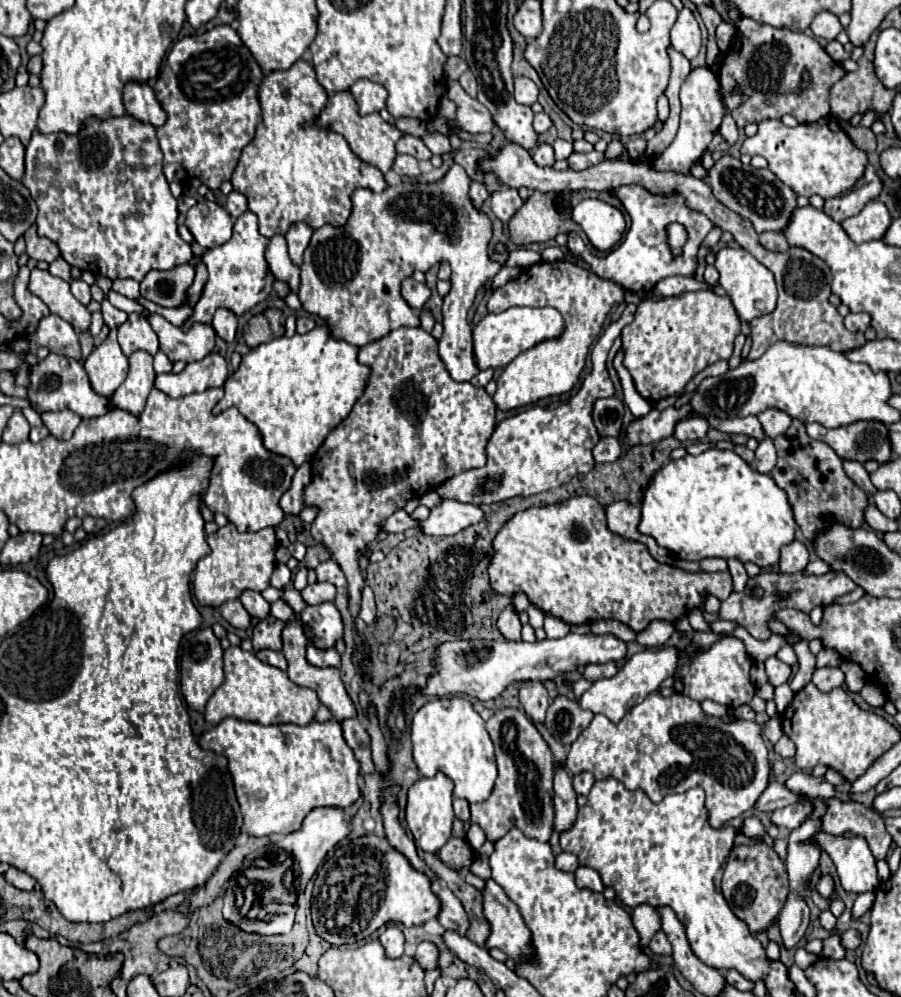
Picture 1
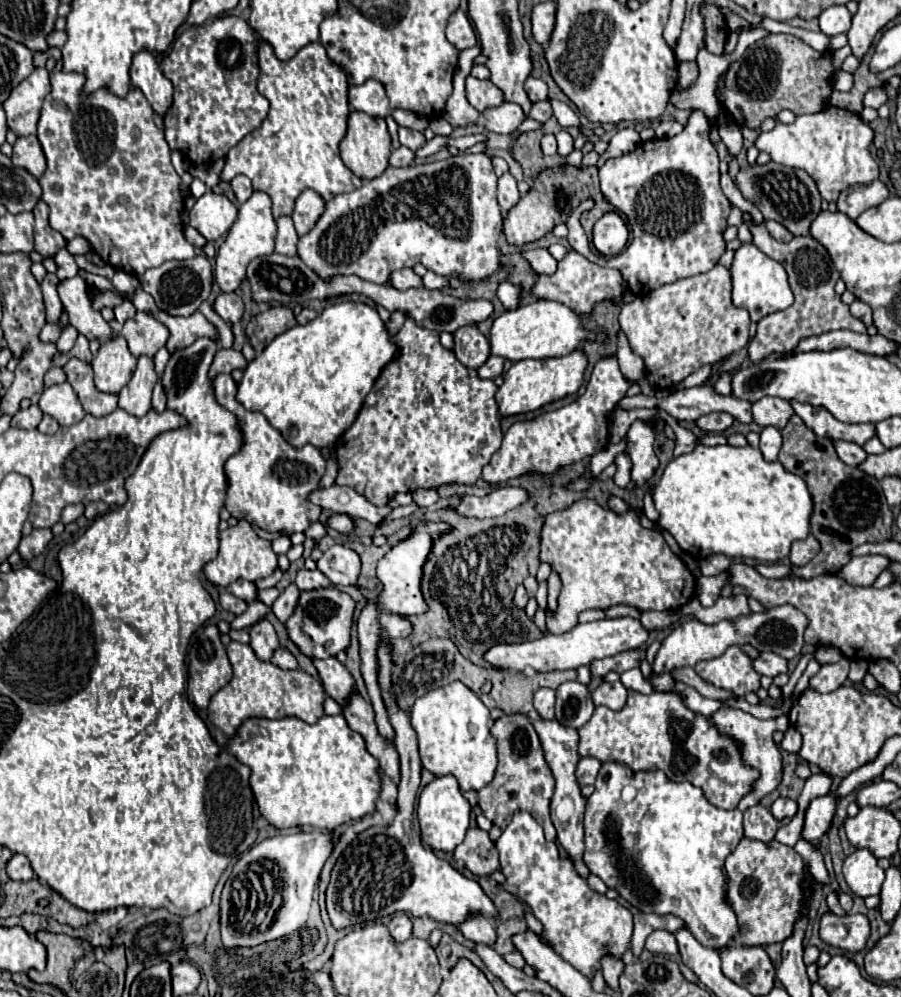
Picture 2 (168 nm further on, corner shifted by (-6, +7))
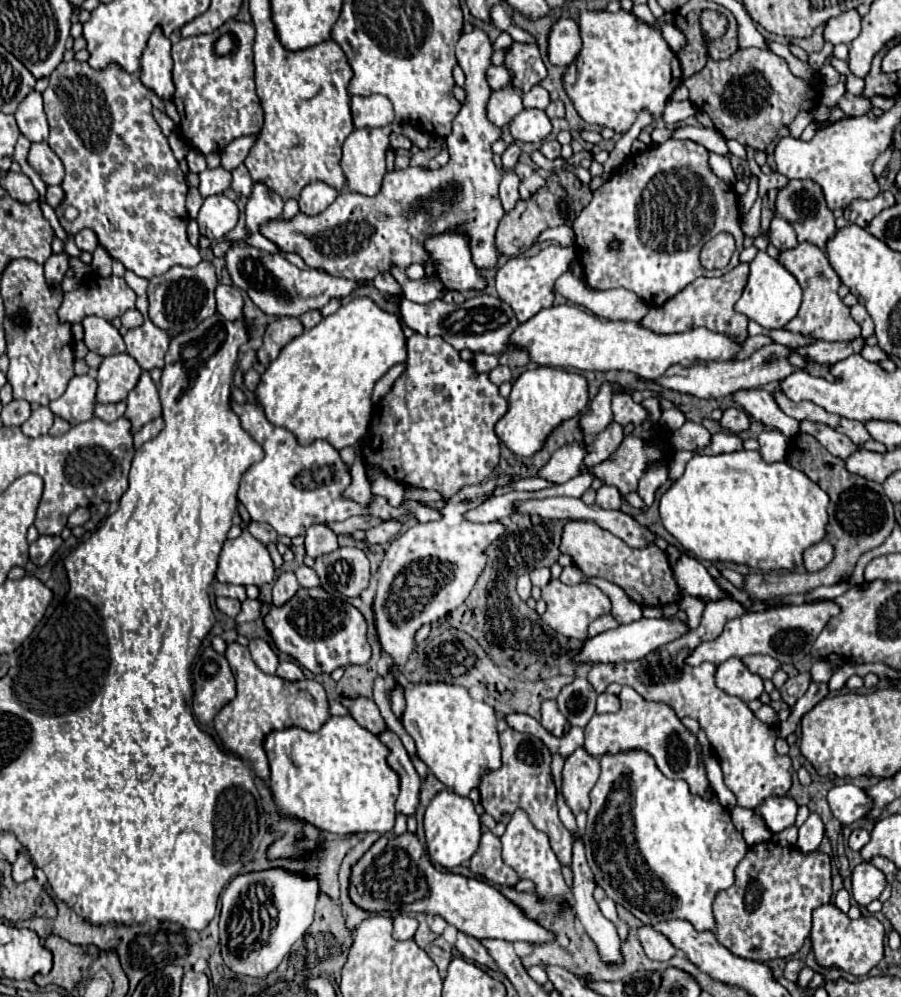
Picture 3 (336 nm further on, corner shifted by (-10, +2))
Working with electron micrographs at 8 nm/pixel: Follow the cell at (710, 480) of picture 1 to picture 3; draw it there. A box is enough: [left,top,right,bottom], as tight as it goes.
[660,450,828,570]

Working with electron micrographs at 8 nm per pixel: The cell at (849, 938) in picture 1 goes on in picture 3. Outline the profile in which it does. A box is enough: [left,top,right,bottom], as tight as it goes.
[812,904,884,976]

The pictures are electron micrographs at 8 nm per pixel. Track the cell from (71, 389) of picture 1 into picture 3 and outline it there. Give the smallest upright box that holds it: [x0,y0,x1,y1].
[94,402,126,422]

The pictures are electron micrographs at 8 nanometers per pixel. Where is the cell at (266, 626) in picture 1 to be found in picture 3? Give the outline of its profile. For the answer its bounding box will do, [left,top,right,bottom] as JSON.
[248,640,278,674]

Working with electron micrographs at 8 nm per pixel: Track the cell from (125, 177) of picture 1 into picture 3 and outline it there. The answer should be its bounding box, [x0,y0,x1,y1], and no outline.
[42,60,202,278]

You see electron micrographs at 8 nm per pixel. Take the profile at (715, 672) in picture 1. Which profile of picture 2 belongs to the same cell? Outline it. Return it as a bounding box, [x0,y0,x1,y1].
[694,645,760,697]

